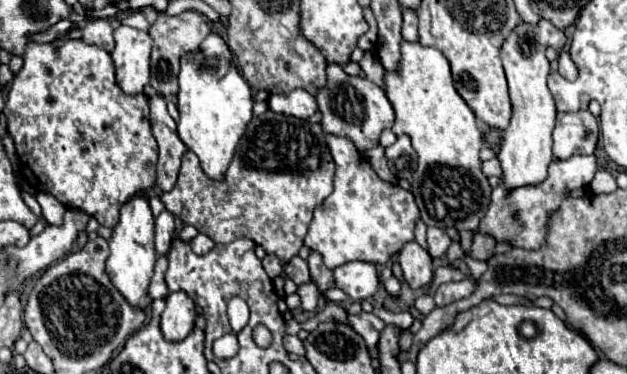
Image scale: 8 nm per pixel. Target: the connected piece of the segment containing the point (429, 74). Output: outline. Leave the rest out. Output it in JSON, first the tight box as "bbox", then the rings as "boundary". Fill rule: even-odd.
{"bbox":[386,42,492,232],"boundary":[[[402,42],[402,64],[398,72],[386,74],[386,96],[394,106],[396,122],[394,134],[408,134],[418,154],[418,168],[412,176],[412,192],[426,226],[458,228],[460,232],[478,228],[478,222],[486,214],[490,204],[492,186],[482,172],[480,148],[484,134],[476,124],[476,116],[464,98],[456,92],[450,64],[436,48],[422,46],[418,42]],[[446,192],[446,216],[436,216],[436,198]]]}

